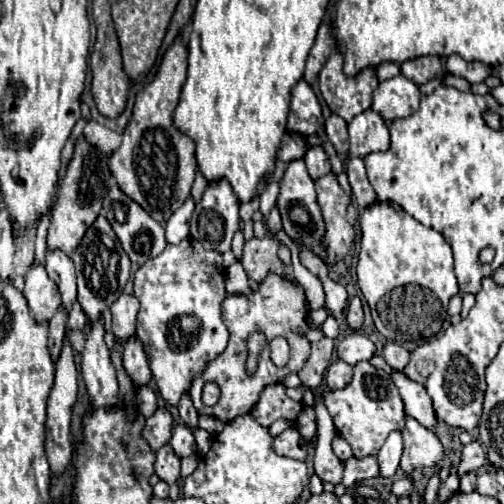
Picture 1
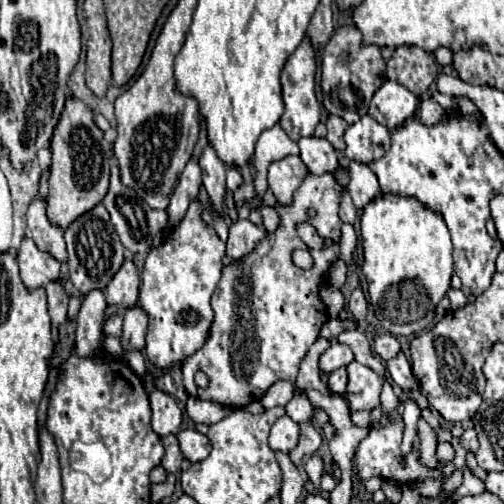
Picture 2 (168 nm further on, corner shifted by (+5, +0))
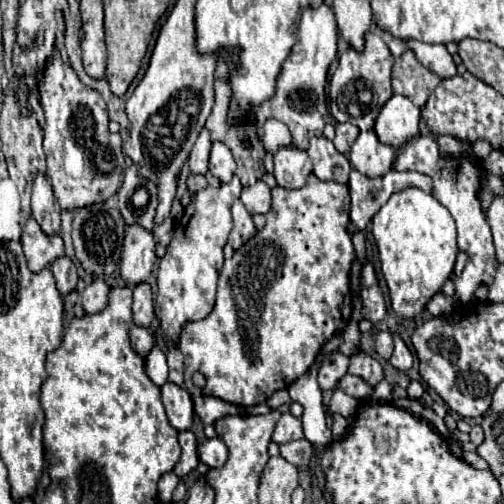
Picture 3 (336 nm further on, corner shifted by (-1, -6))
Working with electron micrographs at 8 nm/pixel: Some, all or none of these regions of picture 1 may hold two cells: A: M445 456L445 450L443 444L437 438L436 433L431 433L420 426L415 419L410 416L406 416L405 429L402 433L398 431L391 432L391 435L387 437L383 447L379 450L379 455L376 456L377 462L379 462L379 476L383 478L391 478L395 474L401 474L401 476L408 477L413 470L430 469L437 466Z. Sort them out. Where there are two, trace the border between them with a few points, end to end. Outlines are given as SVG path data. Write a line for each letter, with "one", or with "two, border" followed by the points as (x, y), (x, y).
A: two, border (402, 433), (403, 449), (399, 461), (399, 471)

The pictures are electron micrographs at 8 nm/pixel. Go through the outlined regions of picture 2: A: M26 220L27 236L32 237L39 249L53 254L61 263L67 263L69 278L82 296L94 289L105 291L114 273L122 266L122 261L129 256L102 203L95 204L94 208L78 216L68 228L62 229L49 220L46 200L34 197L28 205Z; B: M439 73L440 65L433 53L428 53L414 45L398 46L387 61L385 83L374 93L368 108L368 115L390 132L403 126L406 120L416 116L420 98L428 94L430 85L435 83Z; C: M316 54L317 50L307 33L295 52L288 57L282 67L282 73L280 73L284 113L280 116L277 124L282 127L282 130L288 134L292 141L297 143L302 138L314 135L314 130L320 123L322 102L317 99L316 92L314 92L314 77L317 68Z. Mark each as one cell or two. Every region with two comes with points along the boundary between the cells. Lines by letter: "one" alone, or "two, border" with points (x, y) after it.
A: two, border (63, 229), (62, 234), (66, 247), (67, 262)
B: two, border (385, 78), (401, 83), (419, 98)
C: one

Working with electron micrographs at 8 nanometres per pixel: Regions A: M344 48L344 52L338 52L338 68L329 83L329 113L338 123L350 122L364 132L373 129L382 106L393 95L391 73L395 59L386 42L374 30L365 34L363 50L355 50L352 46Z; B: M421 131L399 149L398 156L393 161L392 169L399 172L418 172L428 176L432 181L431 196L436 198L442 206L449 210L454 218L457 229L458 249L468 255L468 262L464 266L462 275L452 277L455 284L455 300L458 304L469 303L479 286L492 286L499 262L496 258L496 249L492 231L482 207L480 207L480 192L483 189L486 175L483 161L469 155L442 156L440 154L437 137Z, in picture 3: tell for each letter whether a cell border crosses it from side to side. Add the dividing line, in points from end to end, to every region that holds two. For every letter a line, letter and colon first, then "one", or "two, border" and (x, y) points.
A: one
B: one

